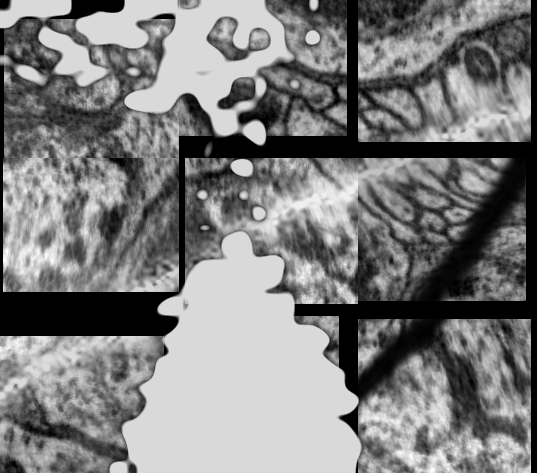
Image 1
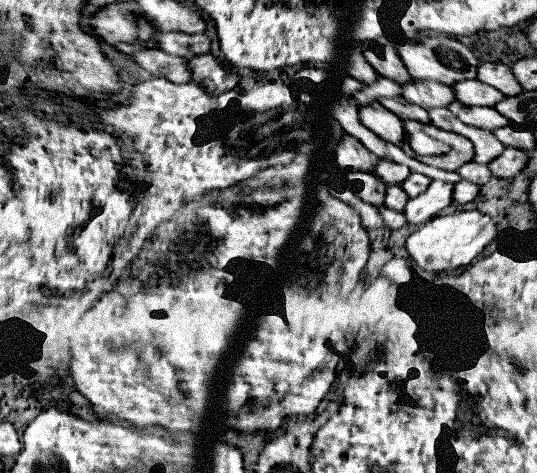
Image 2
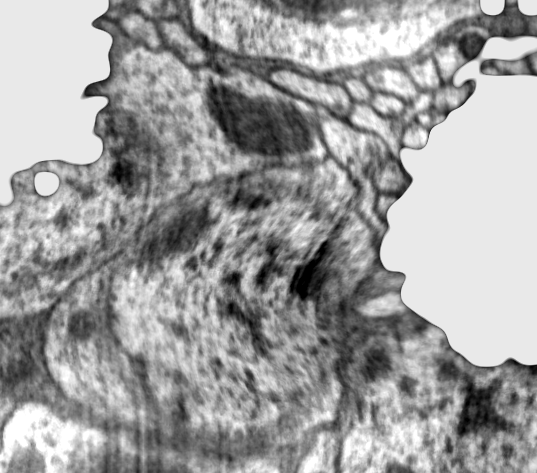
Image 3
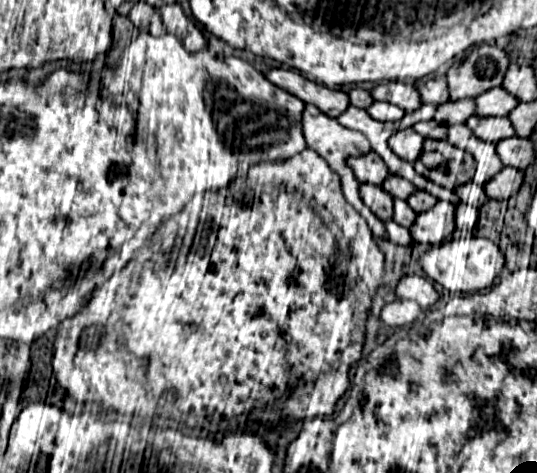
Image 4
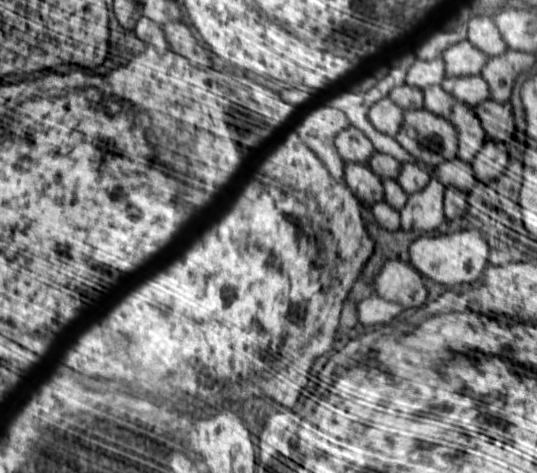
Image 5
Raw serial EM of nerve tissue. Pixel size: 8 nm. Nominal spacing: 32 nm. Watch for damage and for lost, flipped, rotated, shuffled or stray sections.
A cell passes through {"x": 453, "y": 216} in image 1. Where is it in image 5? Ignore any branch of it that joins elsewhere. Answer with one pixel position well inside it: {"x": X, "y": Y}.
{"x": 412, "y": 177}

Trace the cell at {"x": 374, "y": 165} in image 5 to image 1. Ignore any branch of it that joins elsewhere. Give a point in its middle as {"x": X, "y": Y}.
{"x": 428, "y": 199}

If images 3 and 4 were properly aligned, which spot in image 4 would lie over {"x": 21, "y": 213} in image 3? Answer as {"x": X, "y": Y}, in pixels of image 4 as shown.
{"x": 20, "y": 209}

